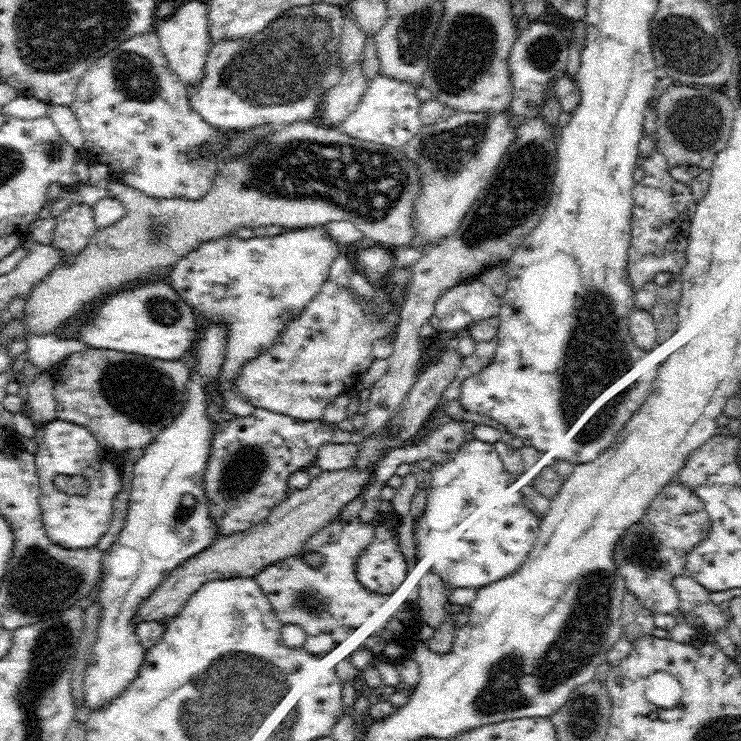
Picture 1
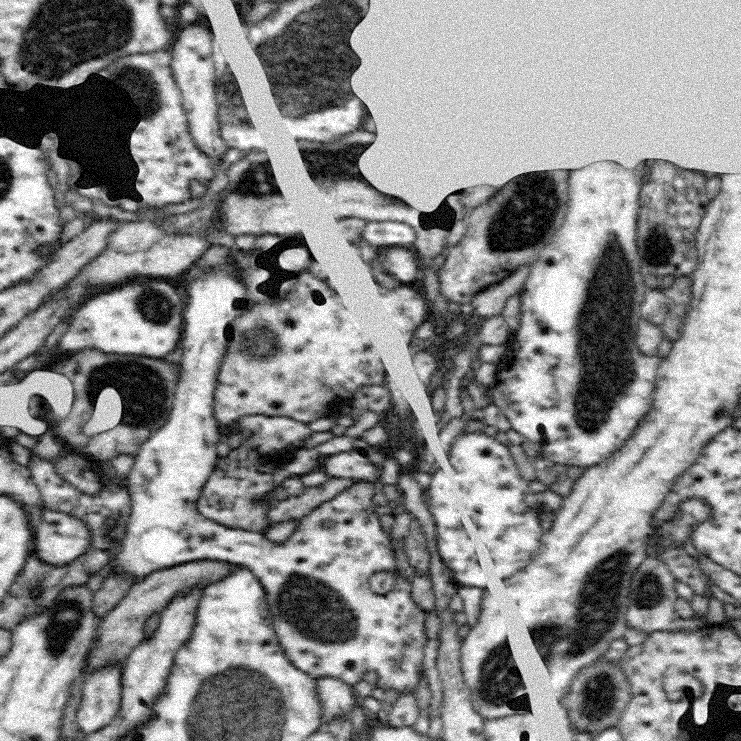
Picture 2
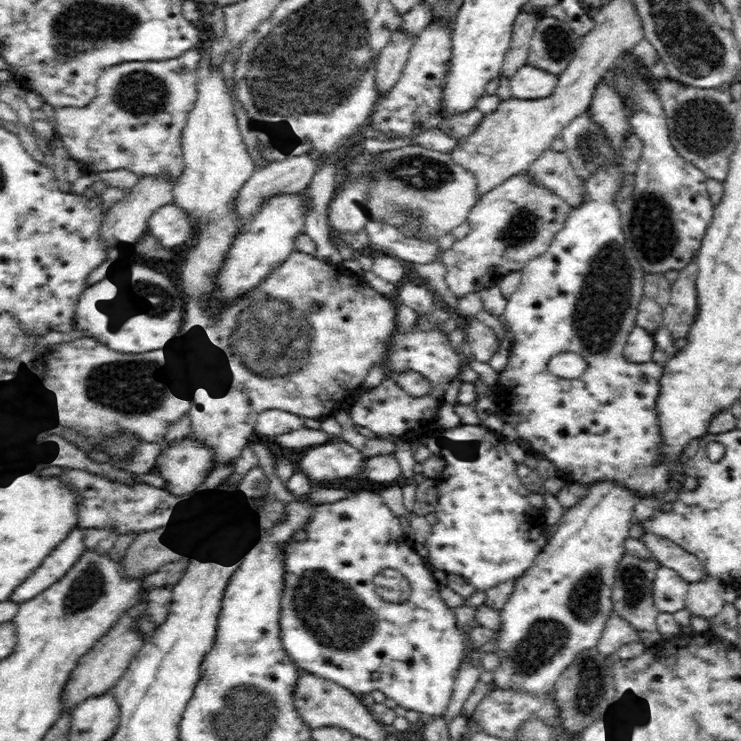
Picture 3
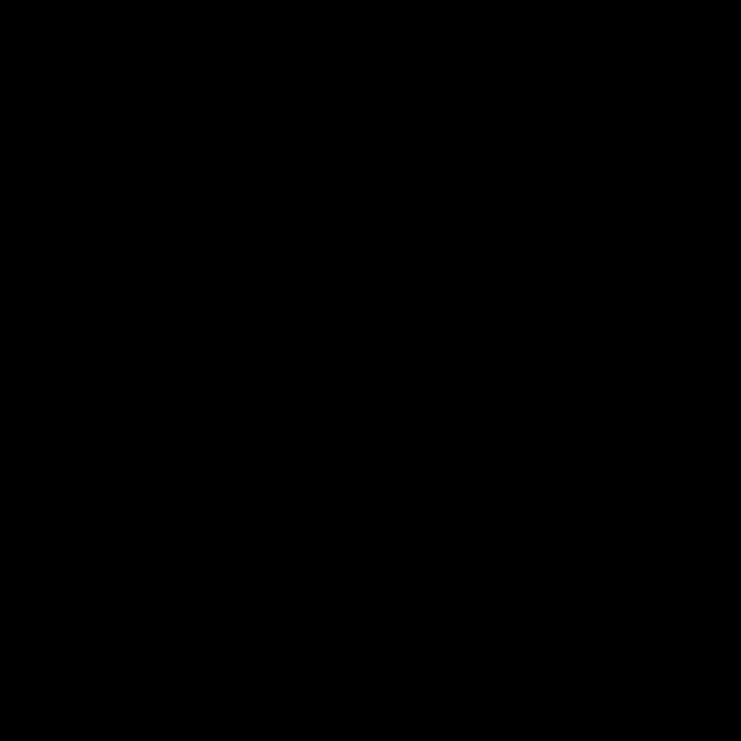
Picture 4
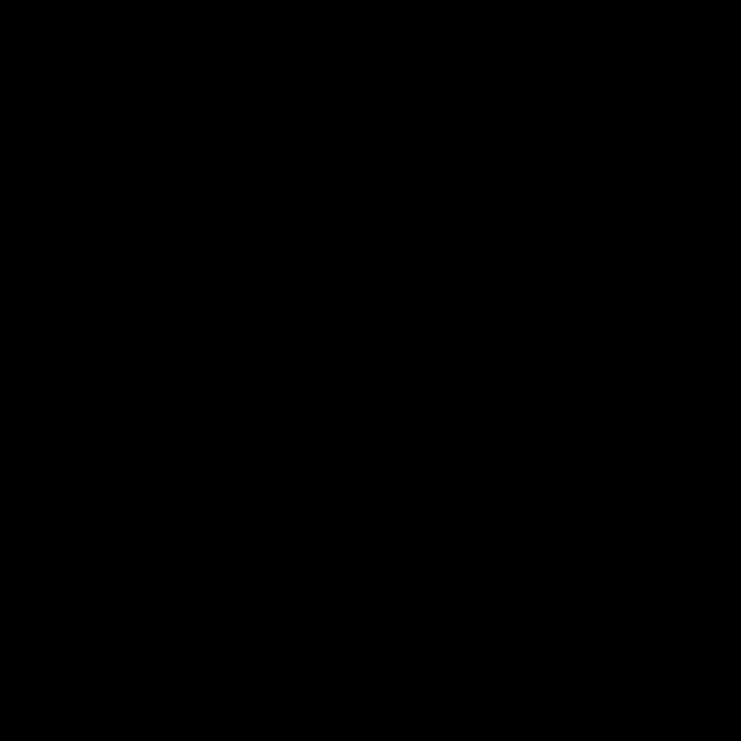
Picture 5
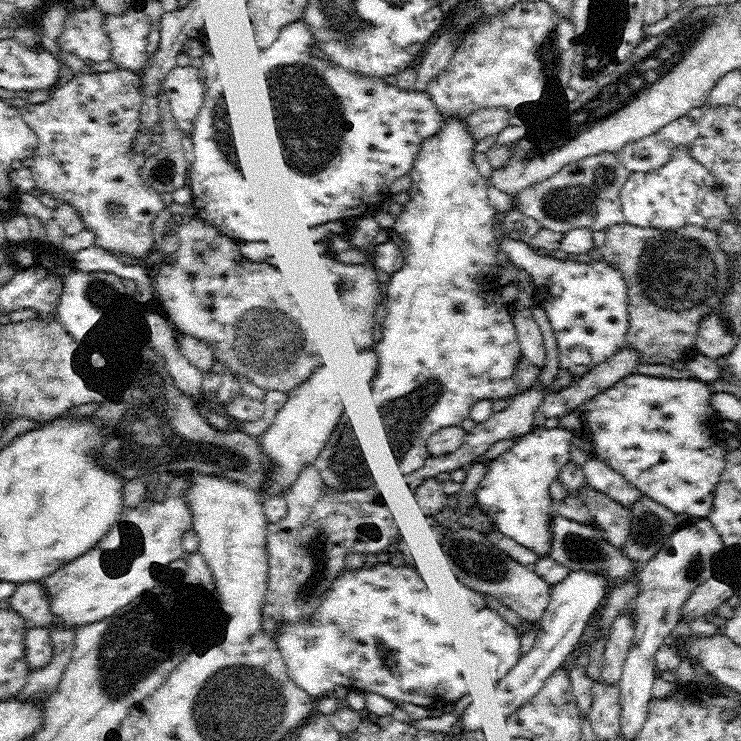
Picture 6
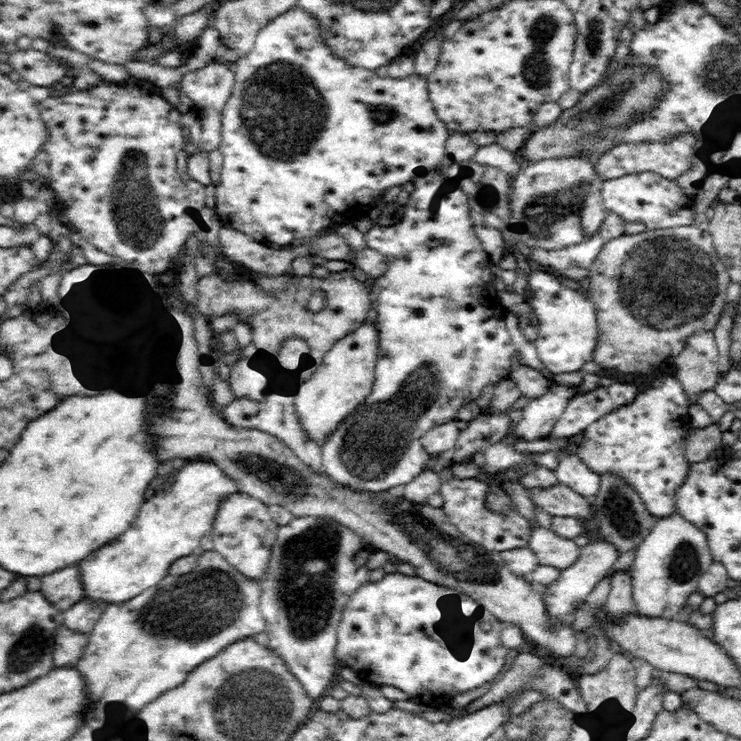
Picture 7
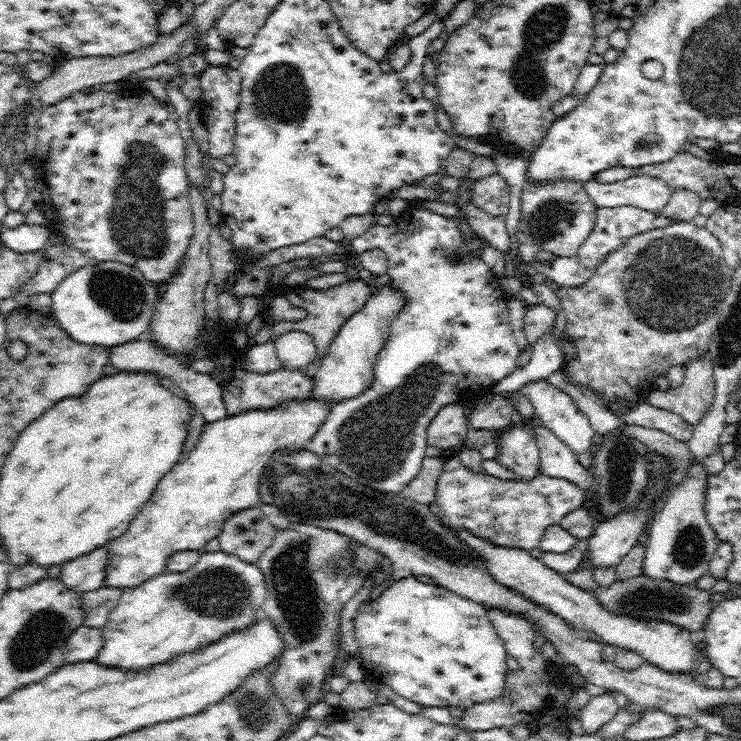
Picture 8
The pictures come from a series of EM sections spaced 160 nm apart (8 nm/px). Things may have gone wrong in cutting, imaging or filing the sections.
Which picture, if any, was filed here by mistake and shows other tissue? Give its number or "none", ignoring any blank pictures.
none

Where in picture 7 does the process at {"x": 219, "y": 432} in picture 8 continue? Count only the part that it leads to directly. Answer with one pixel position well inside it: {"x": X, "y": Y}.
{"x": 170, "y": 527}

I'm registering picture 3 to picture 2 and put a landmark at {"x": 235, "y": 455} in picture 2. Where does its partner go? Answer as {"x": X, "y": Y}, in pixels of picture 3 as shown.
{"x": 244, "y": 451}

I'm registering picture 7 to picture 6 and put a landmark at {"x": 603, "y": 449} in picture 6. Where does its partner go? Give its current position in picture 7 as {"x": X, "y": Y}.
{"x": 579, "y": 458}

